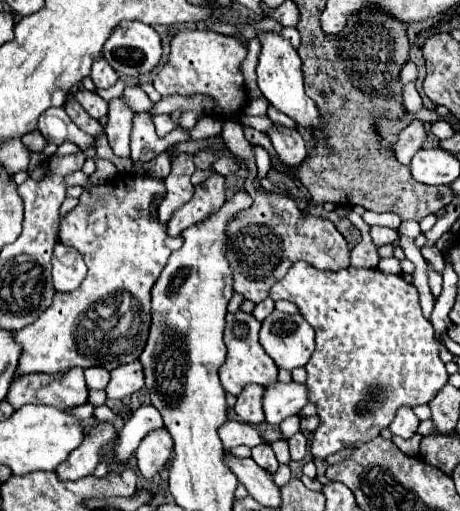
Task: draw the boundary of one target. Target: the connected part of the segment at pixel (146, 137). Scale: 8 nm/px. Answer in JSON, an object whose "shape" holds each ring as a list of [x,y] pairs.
{"shape":[[[138,112],[132,118],[132,160],[152,160],[156,154],[164,152],[170,146],[168,136],[158,138],[150,112]]]}

